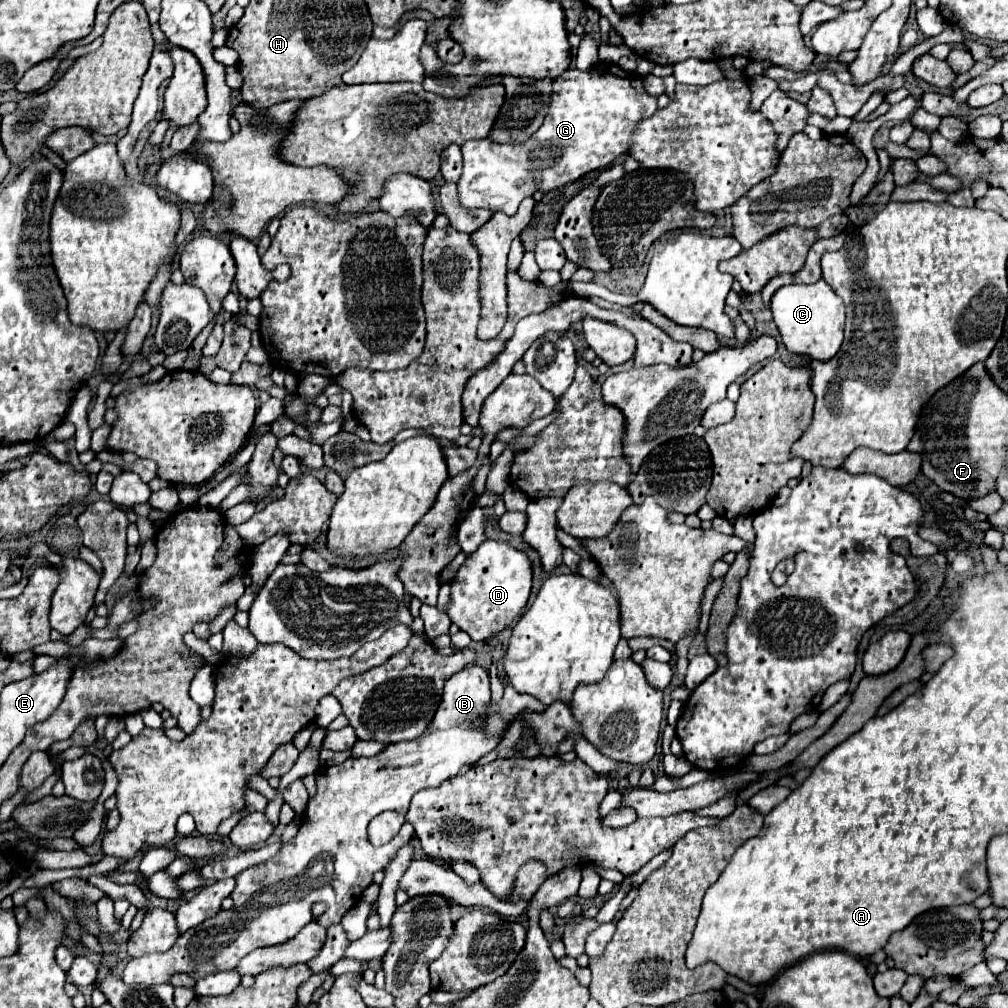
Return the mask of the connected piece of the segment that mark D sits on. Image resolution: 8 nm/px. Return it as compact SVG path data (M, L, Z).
M487 539L475 553L467 557L451 581L451 601L447 615L461 631L469 633L473 641L485 641L509 627L515 617L521 615L529 601L531 579L533 565L525 553L517 551L505 541Z

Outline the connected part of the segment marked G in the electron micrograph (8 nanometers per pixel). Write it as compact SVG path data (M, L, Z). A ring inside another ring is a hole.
M613 63L613 71L621 71L621 75L599 67L591 71L567 69L553 81L553 95L543 125L525 143L501 145L491 139L467 141L461 147L463 175L457 183L461 205L515 215L519 203L535 191L541 189L549 193L625 155L637 123L657 111L657 97L645 91L643 77L639 79L625 73L617 63Z

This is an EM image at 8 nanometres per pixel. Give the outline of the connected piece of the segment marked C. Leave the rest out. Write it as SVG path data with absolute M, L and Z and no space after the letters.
M821 279L813 285L785 285L781 287L773 299L771 299L771 313L775 319L775 325L781 333L783 345L787 347L789 353L799 355L799 357L807 357L805 361L829 361L841 347L843 343L843 327L845 327L845 305L841 301L841 297Z

